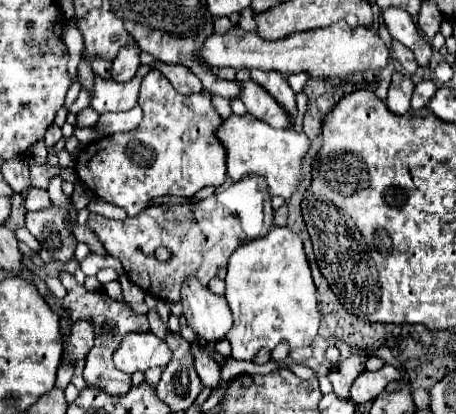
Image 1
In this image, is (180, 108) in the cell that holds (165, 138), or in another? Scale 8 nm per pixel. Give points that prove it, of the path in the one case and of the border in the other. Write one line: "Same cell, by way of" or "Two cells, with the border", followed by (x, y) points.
Same cell, by way of (173, 124)

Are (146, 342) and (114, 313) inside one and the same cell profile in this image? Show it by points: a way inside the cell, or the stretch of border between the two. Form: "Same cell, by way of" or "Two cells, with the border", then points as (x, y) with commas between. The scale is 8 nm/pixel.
Two cells, with the border (115, 351), (118, 348), (118, 345), (121, 345), (122, 339), (127, 334), (149, 332)

